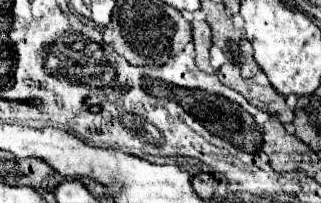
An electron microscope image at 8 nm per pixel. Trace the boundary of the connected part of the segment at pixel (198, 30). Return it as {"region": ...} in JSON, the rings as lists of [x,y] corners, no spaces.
{"region":[[[193,20],[193,44],[195,44],[195,64],[199,70],[213,74],[215,70],[209,64],[209,48],[211,48],[211,28],[205,20]]]}

